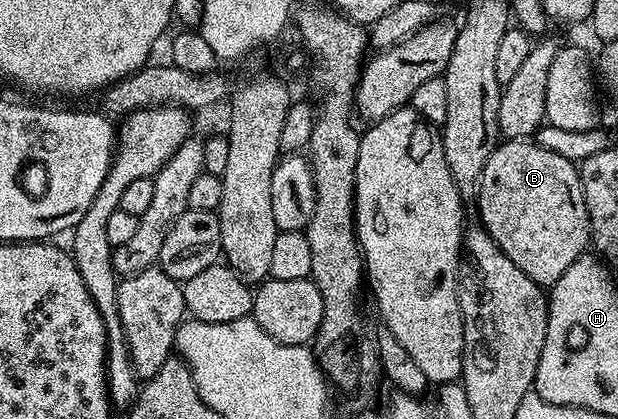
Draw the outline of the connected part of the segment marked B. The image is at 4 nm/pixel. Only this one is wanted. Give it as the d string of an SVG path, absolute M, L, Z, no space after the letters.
M505 139L498 144L491 159L487 159L487 167L483 167L475 207L481 211L480 224L495 239L503 255L542 287L552 287L567 267L586 252L591 241L589 212L578 166L529 139Z

